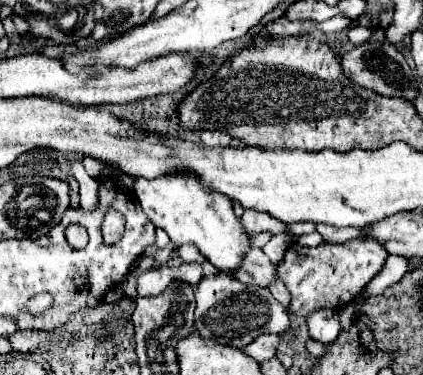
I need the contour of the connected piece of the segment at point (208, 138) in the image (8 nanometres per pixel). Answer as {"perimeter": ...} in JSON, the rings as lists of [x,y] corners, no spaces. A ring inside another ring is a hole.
{"perimeter":[[[202,131],[200,139],[206,147],[218,147],[218,145],[228,145],[230,143],[230,135],[228,133],[220,133],[220,131]]]}

